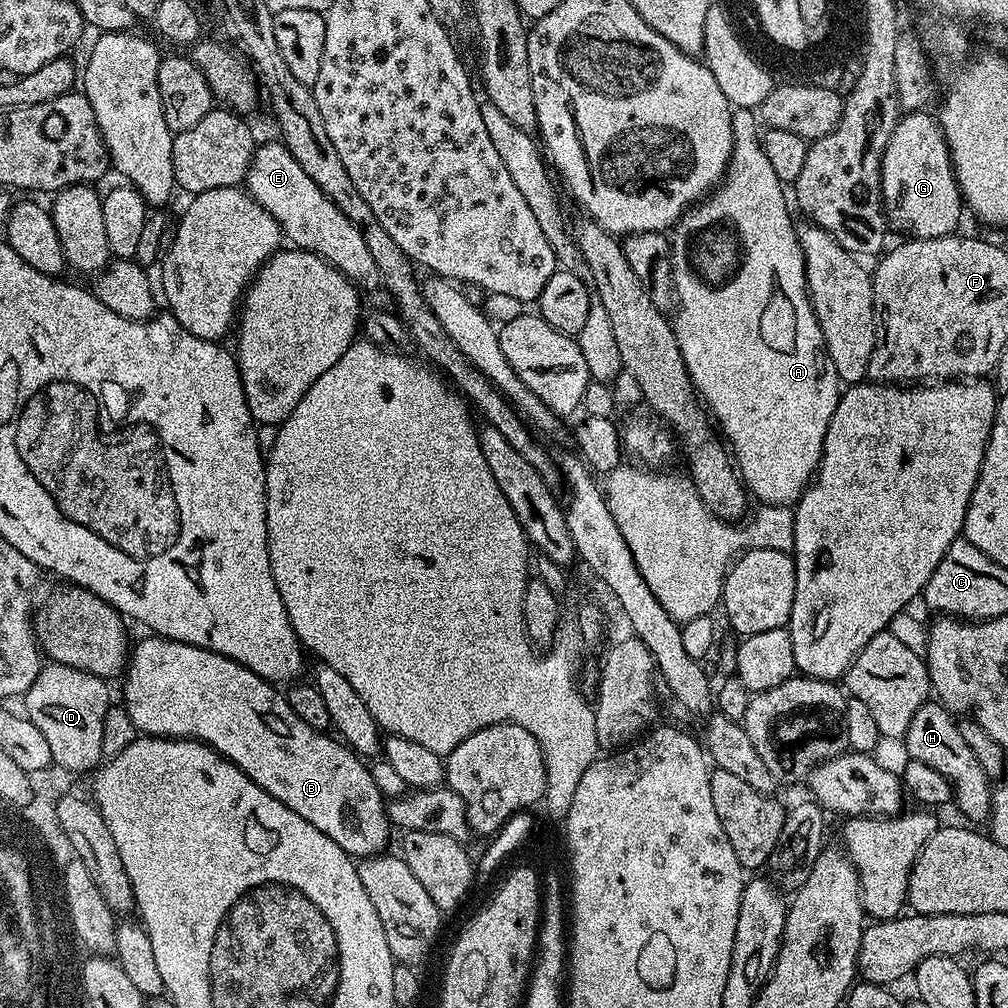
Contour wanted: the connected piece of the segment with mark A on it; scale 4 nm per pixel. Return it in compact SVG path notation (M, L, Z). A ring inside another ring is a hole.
M740 110L733 115L733 146L728 171L725 172L723 180L707 196L693 204L671 229L670 257L672 286L675 289L674 311L676 310L676 316L671 317L671 322L674 334L678 338L678 346L682 350L688 376L692 379L693 389L697 397L706 405L707 411L714 417L734 457L734 463L740 473L740 479L744 481L745 489L755 499L757 496L757 501L764 504L792 506L812 483L816 471L820 468L826 430L830 426L830 418L834 418L834 410L840 401L842 382L838 378L838 370L834 370L834 362L830 362L830 354L824 341L824 331L818 326L818 318L812 309L800 233L797 225L792 225L792 212L788 209L787 198L784 197L786 184L778 178L778 174L774 174L774 166L770 166L770 158L766 158L762 132L759 127L756 129L755 119L757 120L757 117L748 110Z

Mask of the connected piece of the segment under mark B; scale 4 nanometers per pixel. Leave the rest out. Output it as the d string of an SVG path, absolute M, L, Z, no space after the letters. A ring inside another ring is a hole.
M148 634L145 637L145 640L137 648L135 645L131 649L126 675L123 677L123 680L125 680L122 706L130 714L130 720L136 724L137 733L146 736L171 736L173 738L200 740L204 744L210 745L220 755L227 757L232 764L239 766L254 783L262 786L262 790L266 790L274 798L278 798L278 802L282 802L290 810L294 810L294 814L306 818L306 822L310 822L310 826L322 830L322 834L326 834L326 838L338 842L338 846L342 846L342 850L353 858L379 856L387 849L384 847L388 844L390 821L385 796L379 792L378 786L374 784L374 778L371 777L369 772L369 765L357 753L353 752L347 744L341 742L335 735L328 732L319 732L311 728L306 722L302 722L302 718L298 718L298 714L294 714L294 710L290 710L287 695L277 685L268 683L258 674L251 672L246 666L242 666L222 654L199 648L193 644L183 644L177 640L170 640L155 634Z

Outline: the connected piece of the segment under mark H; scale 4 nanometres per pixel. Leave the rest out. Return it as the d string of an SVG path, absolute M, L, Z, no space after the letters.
M926 703L918 710L918 714L914 714L914 718L910 718L910 726L902 737L902 745L908 751L908 760L926 762L930 770L938 770L938 774L951 782L955 807L960 807L970 819L984 822L989 819L992 810L993 789L990 786L988 788L990 779L978 764L974 751L966 746L957 721L957 717L943 704Z

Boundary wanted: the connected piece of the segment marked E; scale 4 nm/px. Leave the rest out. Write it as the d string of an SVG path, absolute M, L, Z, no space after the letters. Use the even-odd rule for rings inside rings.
M263 141L257 147L244 184L248 194L280 223L287 241L289 238L294 243L291 245L323 257L363 291L379 289L383 285L380 270L361 229L321 192L282 141Z

